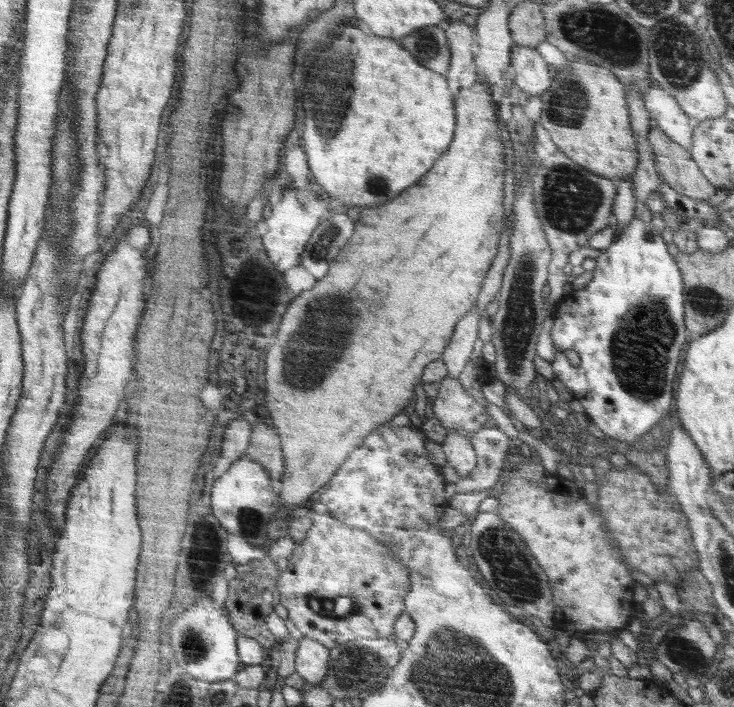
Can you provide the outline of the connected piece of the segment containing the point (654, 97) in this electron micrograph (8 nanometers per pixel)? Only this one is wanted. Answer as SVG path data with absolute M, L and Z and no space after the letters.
M655 83L646 90L645 109L656 120L670 140L686 149L693 146L693 123L684 109L677 103L676 97L670 96L665 89Z

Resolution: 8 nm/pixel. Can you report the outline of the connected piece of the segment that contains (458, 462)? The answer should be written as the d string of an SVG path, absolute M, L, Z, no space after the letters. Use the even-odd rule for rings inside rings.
M448 432L441 446L446 462L456 470L460 478L468 476L477 468L476 453L470 439L457 432Z

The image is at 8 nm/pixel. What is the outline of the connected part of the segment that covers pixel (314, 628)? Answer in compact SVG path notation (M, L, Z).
M313 512L311 518L312 528L303 540L295 544L292 554L287 558L288 566L280 571L277 581L278 591L286 603L288 619L306 637L317 640L329 649L359 639L392 637L393 624L405 609L405 596L411 590L411 572L407 572L407 566L390 557L390 550L380 542L374 542L367 530L354 530L328 512Z

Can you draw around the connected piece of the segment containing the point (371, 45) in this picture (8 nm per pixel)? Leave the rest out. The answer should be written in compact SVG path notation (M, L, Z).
M344 24L344 28L331 30L329 37L322 41L309 54L296 59L296 63L302 65L297 70L294 104L306 110L300 140L309 171L330 198L344 202L344 209L386 204L416 184L448 150L454 136L454 94L448 90L448 82L442 74L420 66L413 53L392 38L372 36L364 27Z

